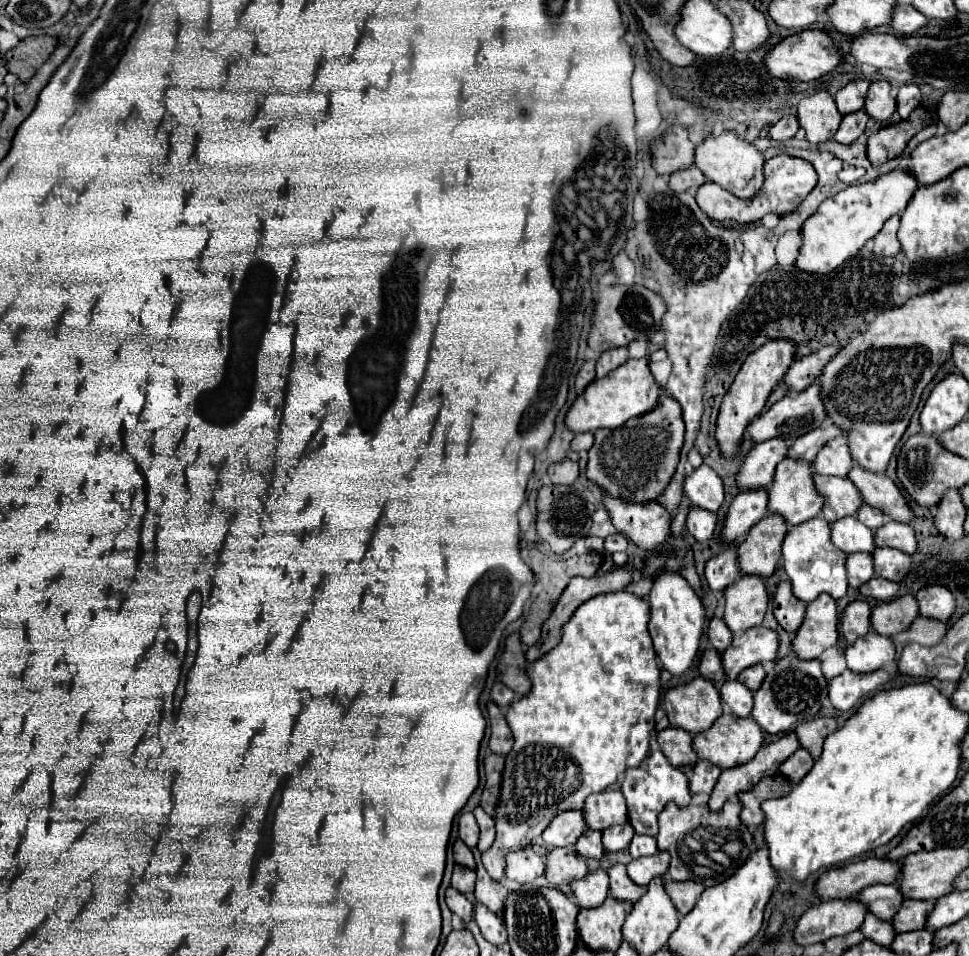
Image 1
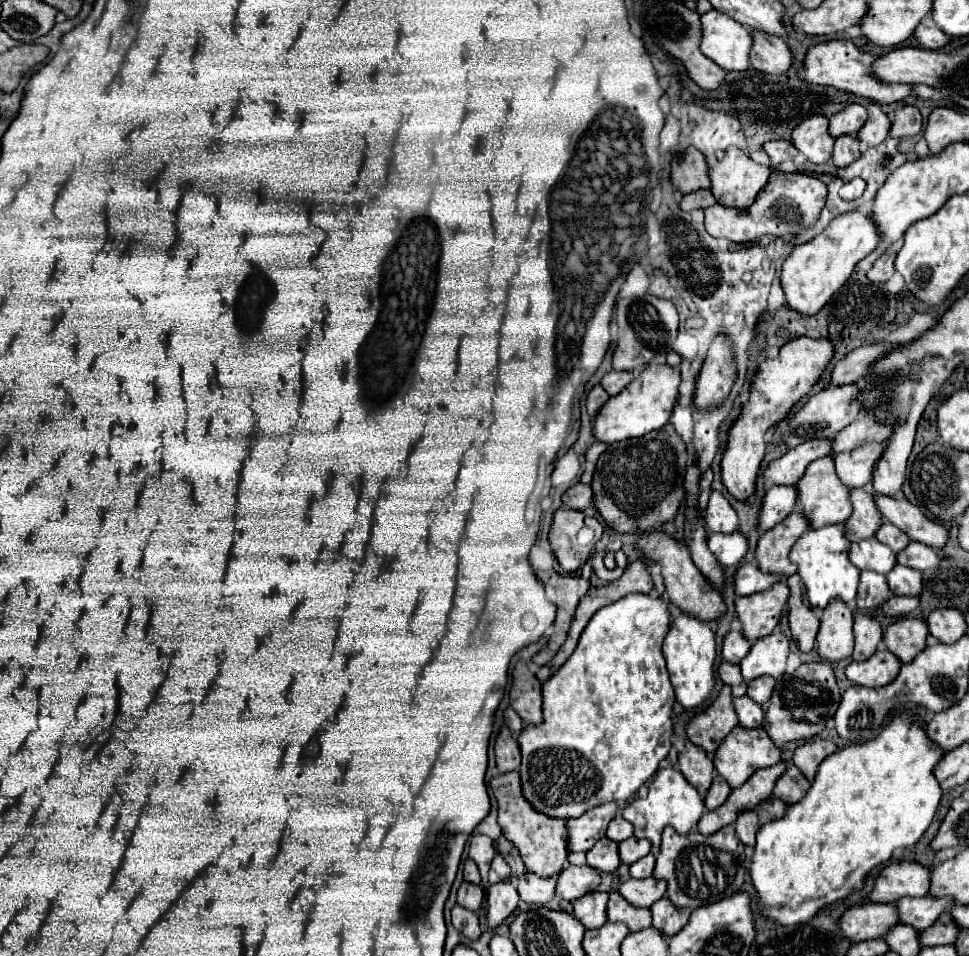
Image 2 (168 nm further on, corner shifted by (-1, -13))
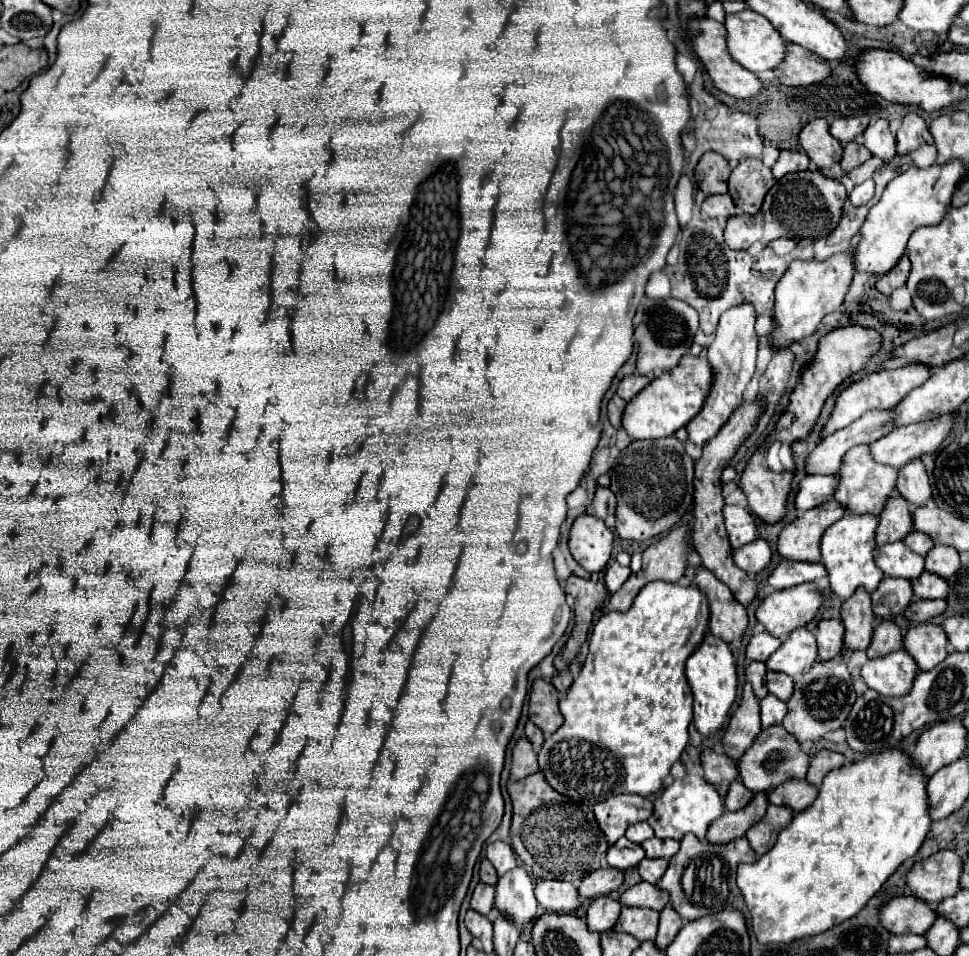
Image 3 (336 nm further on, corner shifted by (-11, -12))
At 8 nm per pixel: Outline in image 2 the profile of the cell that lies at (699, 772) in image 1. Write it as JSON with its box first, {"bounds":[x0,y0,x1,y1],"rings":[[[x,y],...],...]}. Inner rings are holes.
{"bounds":[706,778,732,810],"rings":[[[714,778],[708,794],[706,794],[706,808],[708,810],[714,810],[718,806],[722,806],[728,798],[728,794],[732,792],[732,788],[722,780],[722,778]]]}

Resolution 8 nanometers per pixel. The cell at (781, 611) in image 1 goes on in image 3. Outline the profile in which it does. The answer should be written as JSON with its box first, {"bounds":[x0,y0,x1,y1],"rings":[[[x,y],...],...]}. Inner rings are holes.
{"bounds":[816,619,844,659],"rings":[[[822,619],[816,627],[816,641],[818,641],[818,655],[822,659],[834,659],[842,651],[842,637],[844,627],[838,619]]]}

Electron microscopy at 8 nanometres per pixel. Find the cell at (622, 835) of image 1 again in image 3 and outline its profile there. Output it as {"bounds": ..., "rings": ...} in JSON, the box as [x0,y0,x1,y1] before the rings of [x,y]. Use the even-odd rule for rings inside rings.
{"bounds":[642,837,680,859],"rings":[[[658,837],[646,839],[642,843],[642,849],[646,851],[646,857],[662,857],[662,859],[670,859],[678,851],[678,847],[680,847],[678,841],[674,841],[674,839],[658,839]]]}

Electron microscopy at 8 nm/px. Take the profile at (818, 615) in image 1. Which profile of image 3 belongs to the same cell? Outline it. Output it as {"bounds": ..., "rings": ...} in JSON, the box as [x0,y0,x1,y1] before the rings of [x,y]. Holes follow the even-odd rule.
{"bounds":[840,589,876,651],"rings":[[[856,589],[856,593],[846,599],[840,607],[844,633],[844,647],[848,651],[866,649],[872,639],[872,623],[876,615],[872,613],[870,595],[864,589]]]}

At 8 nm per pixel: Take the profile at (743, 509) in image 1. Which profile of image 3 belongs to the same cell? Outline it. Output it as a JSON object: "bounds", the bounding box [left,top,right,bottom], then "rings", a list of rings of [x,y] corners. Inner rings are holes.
{"bounds":[796,475,836,511],"rings":[[[810,475],[802,479],[798,485],[798,493],[796,493],[796,509],[808,511],[828,501],[832,497],[834,487],[836,487],[836,477],[812,477]]]}

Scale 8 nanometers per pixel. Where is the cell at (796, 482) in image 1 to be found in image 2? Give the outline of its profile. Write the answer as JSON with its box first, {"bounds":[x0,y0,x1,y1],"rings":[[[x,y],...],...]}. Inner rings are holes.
{"bounds":[796,456,852,528],"rings":[[[832,456],[814,460],[808,466],[804,478],[796,486],[798,486],[798,504],[800,504],[802,512],[808,516],[812,528],[822,528],[826,524],[846,522],[846,518],[850,518],[850,514],[852,514],[850,488],[846,484],[842,484],[842,480],[838,478]]]}

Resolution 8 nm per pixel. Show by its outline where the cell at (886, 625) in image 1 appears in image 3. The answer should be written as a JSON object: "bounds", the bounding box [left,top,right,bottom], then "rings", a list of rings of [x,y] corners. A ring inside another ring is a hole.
{"bounds":[904,623,948,671],"rings":[[[934,623],[910,627],[908,633],[904,635],[904,649],[914,657],[922,671],[930,671],[948,655],[946,633],[940,625]]]}

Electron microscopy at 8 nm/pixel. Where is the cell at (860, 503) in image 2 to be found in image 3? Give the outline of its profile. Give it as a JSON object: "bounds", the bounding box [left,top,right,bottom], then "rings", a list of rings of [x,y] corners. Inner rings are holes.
{"bounds":[876,495,912,545],"rings":[[[900,495],[888,497],[882,513],[878,515],[876,527],[876,545],[902,541],[912,531],[910,505]]]}

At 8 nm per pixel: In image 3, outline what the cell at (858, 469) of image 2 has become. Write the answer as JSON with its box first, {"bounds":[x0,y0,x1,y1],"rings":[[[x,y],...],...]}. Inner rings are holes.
{"bounds":[870,413,952,467],"rings":[[[952,413],[938,417],[936,421],[922,421],[892,429],[888,435],[870,443],[870,455],[880,465],[904,467],[908,461],[926,453],[934,453],[952,429]]]}

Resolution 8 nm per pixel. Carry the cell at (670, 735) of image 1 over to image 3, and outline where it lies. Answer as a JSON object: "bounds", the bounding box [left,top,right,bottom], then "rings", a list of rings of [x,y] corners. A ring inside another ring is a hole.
{"bounds":[700,749,738,797],"rings":[[[704,749],[700,755],[700,761],[704,769],[704,779],[720,793],[720,797],[724,797],[728,791],[728,785],[738,777],[736,763],[728,755],[716,753],[712,749]]]}

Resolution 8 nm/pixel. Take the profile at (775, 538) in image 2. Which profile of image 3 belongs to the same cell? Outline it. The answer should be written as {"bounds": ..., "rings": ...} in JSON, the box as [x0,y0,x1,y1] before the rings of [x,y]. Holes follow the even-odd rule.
{"bounds":[778,501,844,561],"rings":[[[826,501],[816,509],[800,513],[788,523],[778,537],[778,553],[790,561],[820,561],[820,537],[822,533],[844,515],[844,507],[836,501]]]}

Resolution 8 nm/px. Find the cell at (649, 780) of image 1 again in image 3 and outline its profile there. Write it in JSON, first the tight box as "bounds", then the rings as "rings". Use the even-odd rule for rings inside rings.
{"bounds":[648,775,724,839],"rings":[[[686,775],[684,779],[676,779],[672,781],[662,795],[654,801],[654,811],[648,817],[650,827],[654,829],[654,835],[660,839],[680,839],[686,833],[694,833],[698,839],[706,837],[706,829],[708,825],[718,819],[724,813],[724,803],[718,795],[718,791],[706,783],[702,777],[696,775]]]}

